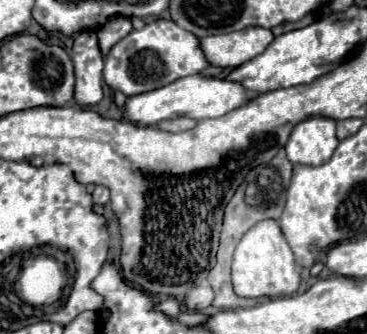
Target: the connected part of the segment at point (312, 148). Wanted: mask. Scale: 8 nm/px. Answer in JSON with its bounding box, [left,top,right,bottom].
[285,117,337,165]

